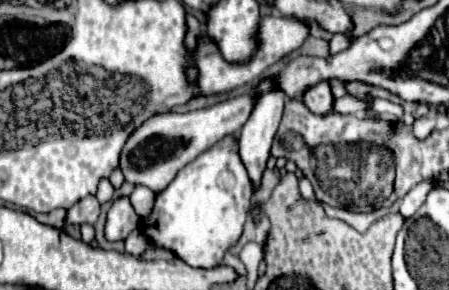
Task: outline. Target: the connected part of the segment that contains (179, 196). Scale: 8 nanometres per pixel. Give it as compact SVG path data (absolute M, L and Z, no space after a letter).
M224 136L212 148L188 162L164 192L156 194L152 212L140 220L140 230L150 244L168 248L196 268L214 268L242 236L252 200L252 186L238 152L238 138Z

